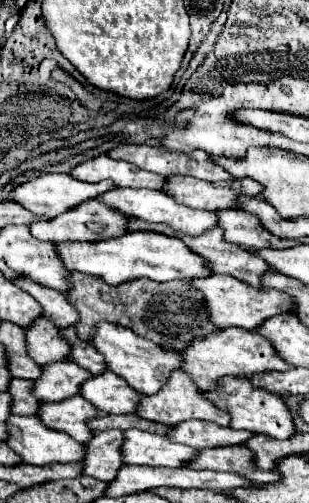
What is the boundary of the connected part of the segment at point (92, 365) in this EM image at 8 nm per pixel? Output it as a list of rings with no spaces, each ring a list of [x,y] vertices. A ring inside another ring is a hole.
[[[73,327],[61,329],[61,337],[65,337],[65,341],[69,341],[69,345],[71,345],[69,361],[87,369],[91,375],[99,375],[107,369],[103,363],[103,355],[99,355],[99,351],[93,345],[89,345],[87,341],[81,341]]]

